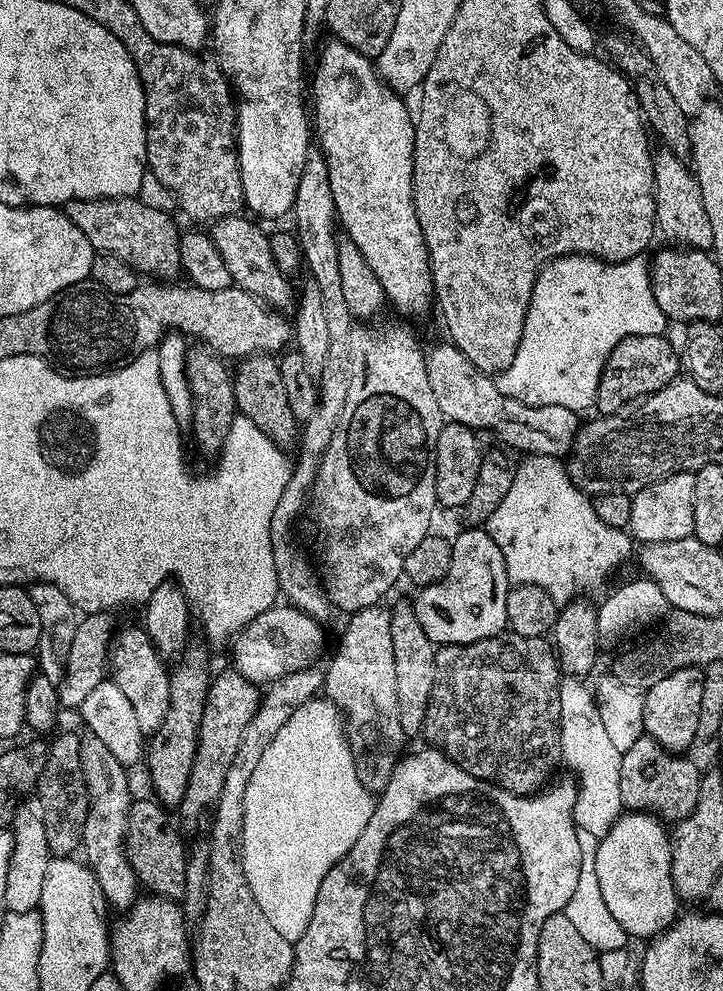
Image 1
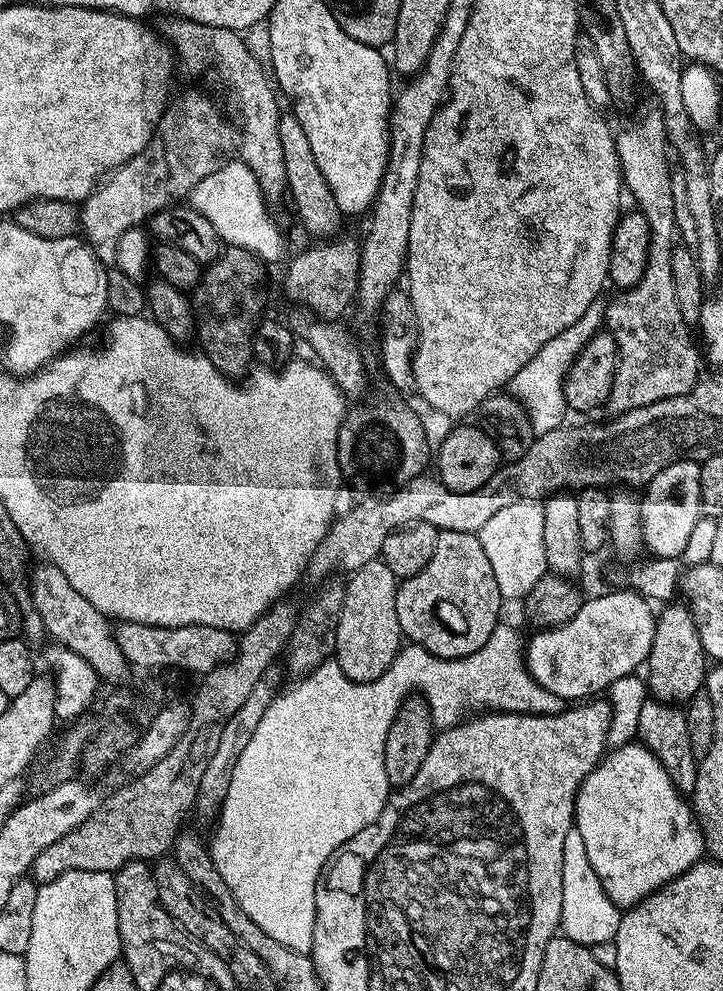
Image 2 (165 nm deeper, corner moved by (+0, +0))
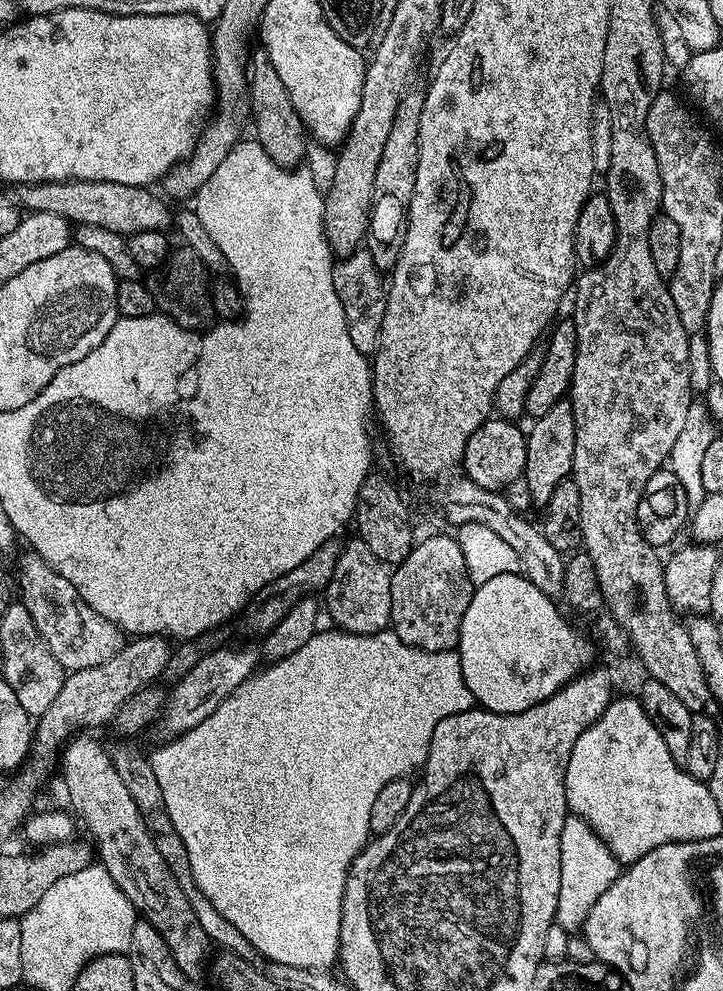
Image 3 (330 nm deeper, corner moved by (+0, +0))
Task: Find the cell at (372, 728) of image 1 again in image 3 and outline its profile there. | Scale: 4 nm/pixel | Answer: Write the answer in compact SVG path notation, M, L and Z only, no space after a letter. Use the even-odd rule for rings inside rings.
M352 538L348 545L345 543L341 547L334 574L322 592L323 603L328 603L328 616L334 622L332 624L354 635L372 635L385 631L392 622L391 585L392 572L389 565L382 563L378 554L373 554L370 546L366 546L366 542Z

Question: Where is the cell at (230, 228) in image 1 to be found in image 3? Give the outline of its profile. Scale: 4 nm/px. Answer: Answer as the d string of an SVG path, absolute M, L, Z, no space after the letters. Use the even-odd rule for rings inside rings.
M58 179L23 185L19 189L18 200L28 212L58 214L67 217L73 225L102 226L102 230L114 230L119 236L127 238L142 230L162 232L173 227L174 212L168 209L169 201L163 195L155 196L152 191L148 186L122 186L122 182Z

